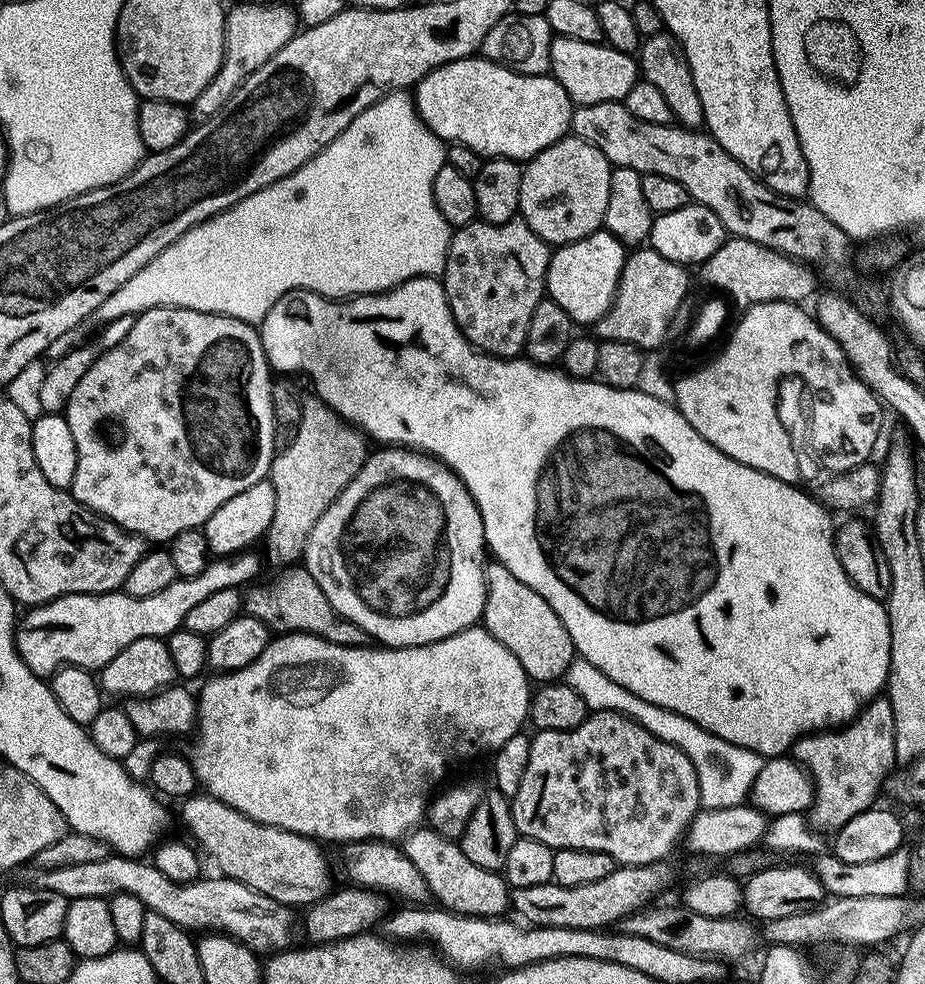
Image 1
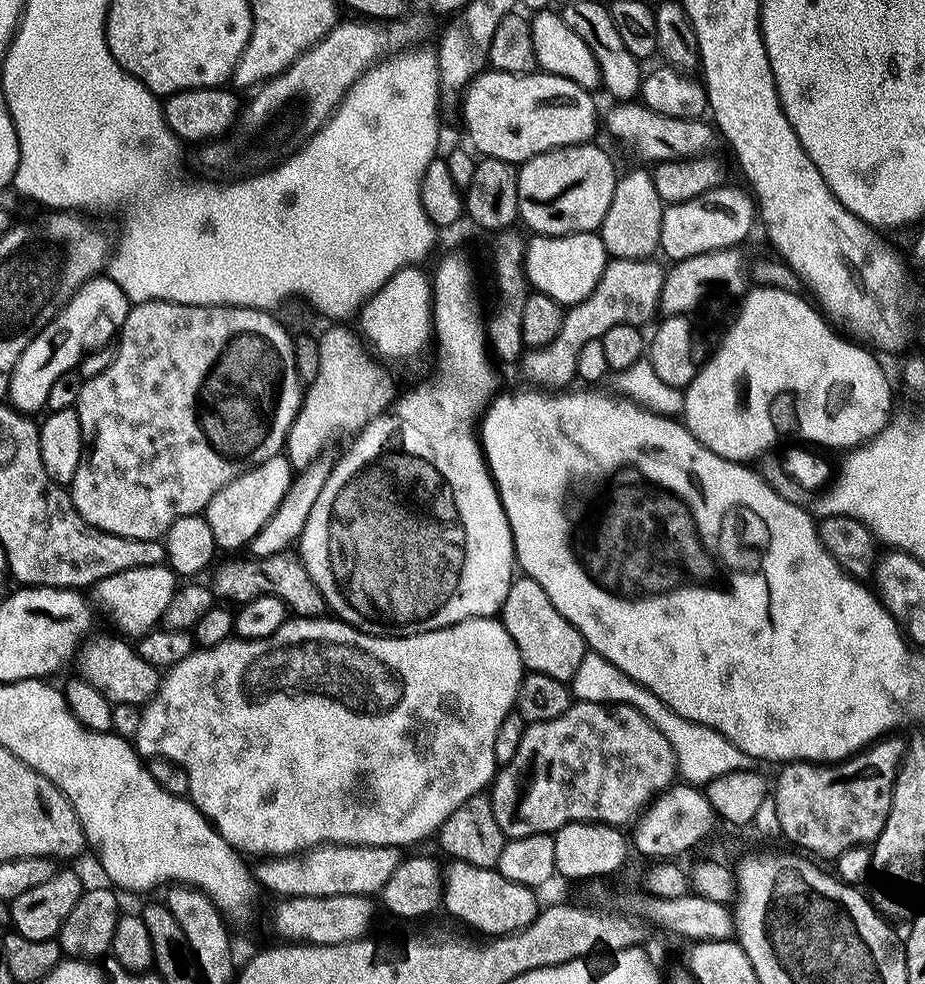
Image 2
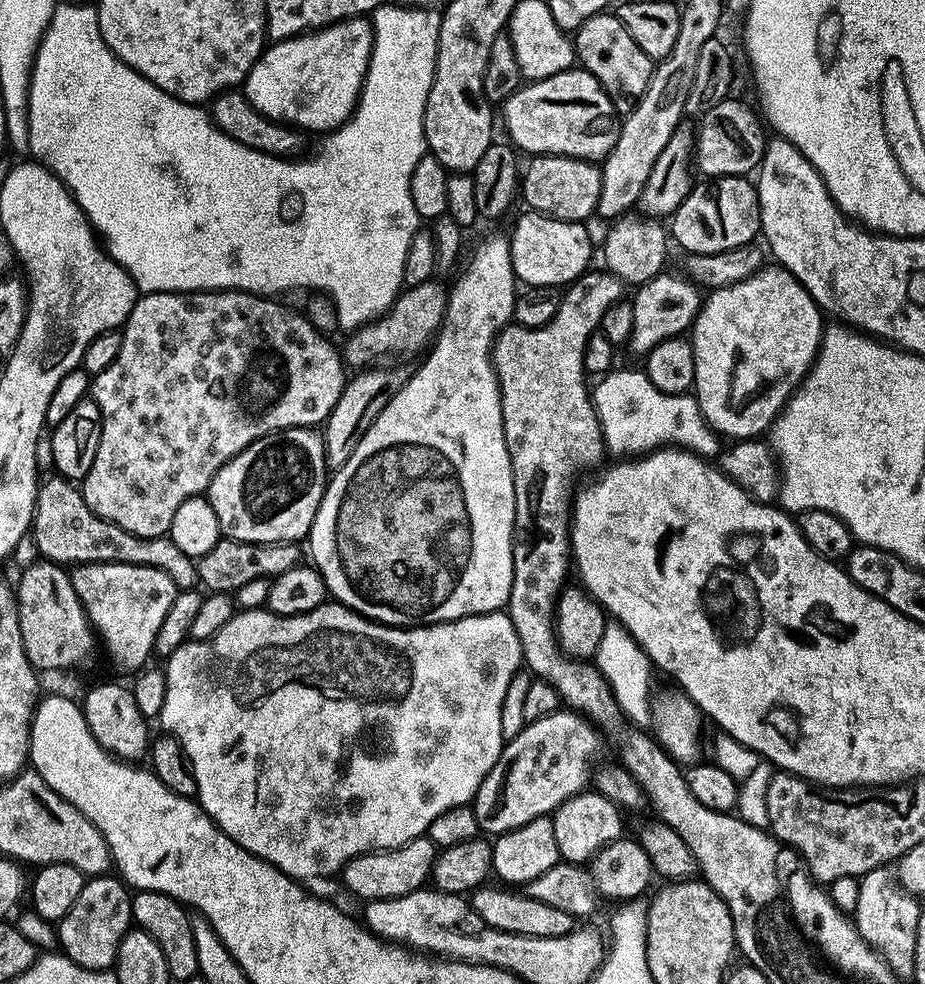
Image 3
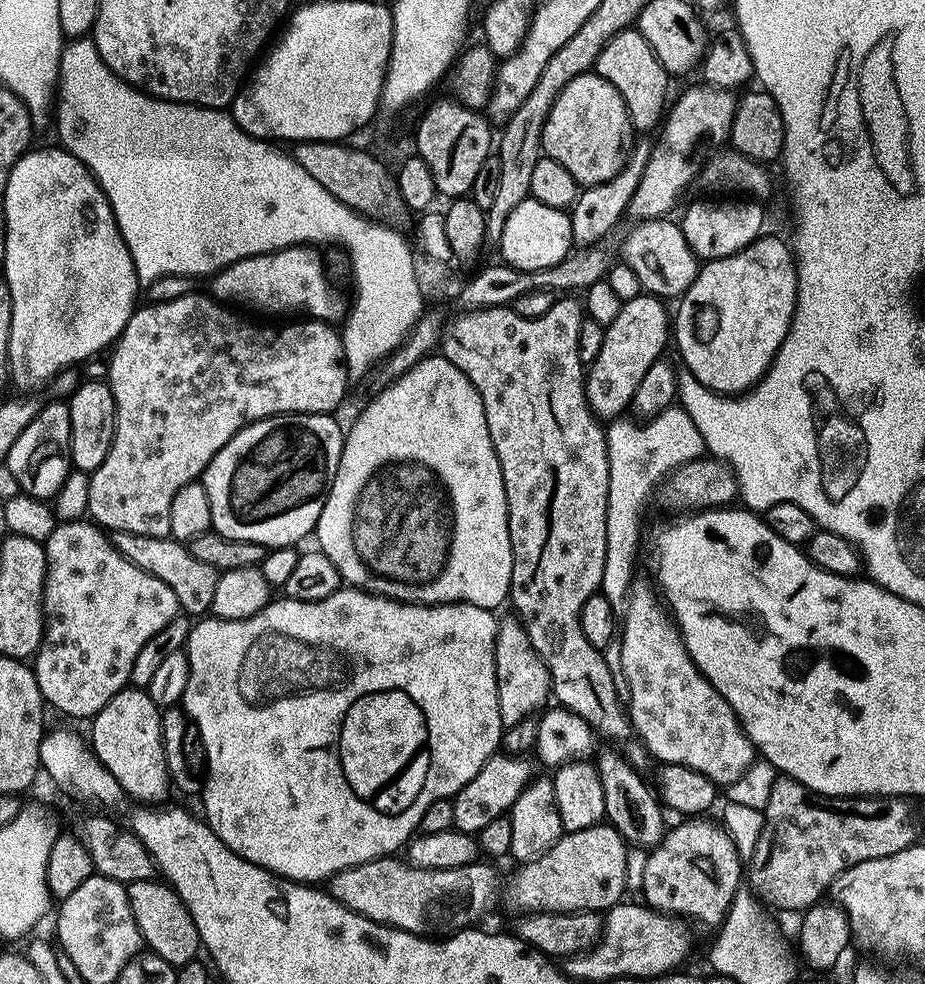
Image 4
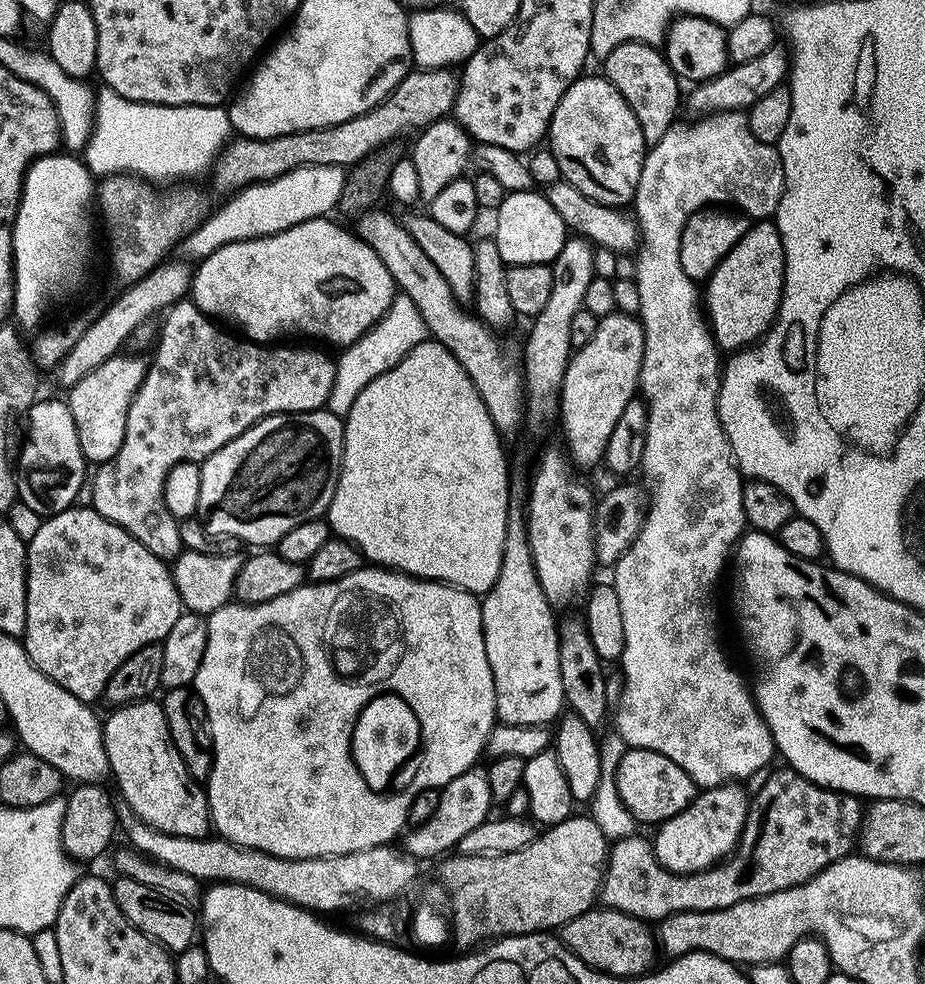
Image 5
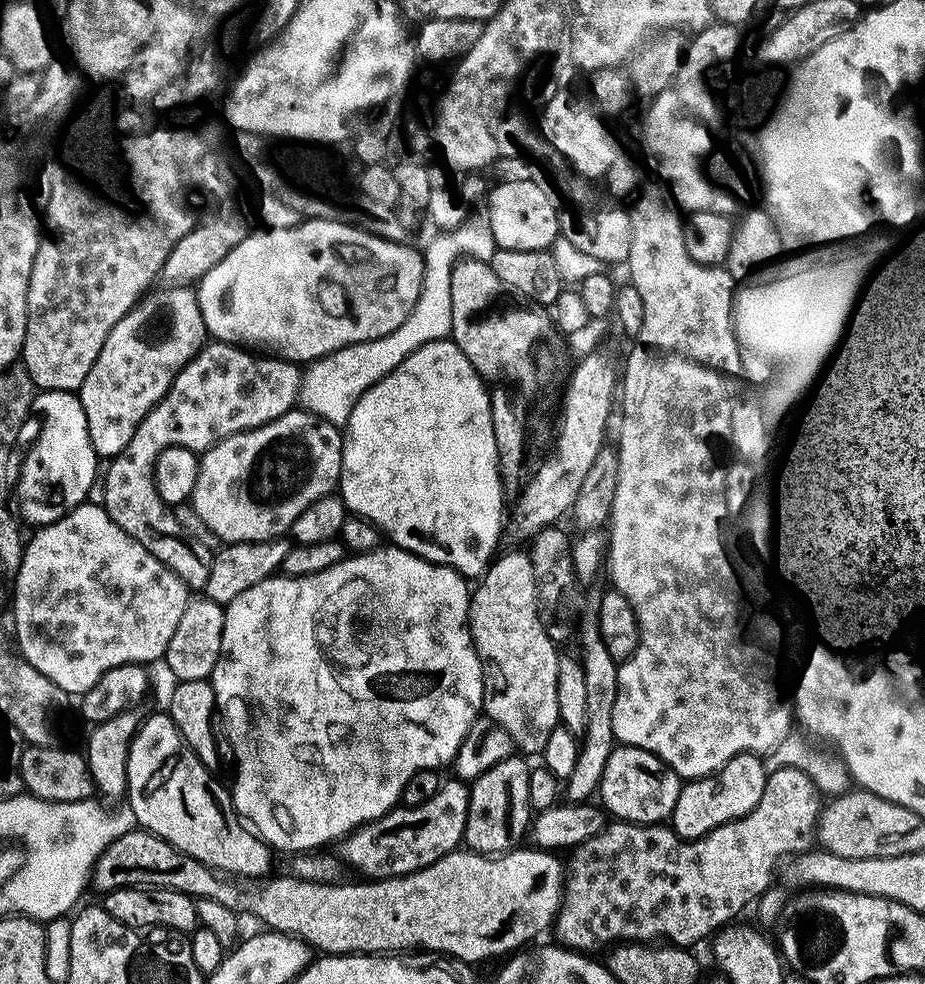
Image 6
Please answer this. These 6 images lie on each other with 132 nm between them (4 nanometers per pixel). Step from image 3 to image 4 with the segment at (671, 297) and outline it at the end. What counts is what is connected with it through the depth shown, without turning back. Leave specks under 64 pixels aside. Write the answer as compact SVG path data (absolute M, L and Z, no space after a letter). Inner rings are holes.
M635 296L621 303L618 318L605 327L602 350L598 350L598 358L587 365L584 381L588 405L601 421L611 422L629 411L646 370L665 355L664 347L670 344L670 312L664 306L665 301L659 296Z

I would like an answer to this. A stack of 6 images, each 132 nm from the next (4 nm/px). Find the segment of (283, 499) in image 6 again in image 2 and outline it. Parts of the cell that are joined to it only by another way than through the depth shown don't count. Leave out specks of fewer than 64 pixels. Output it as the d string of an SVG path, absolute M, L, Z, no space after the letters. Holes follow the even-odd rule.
M281 454L262 461L258 466L246 470L238 478L234 478L208 504L206 519L210 530L214 530L217 549L243 549L256 537L278 510L283 499L286 498L294 479L292 463L287 455Z

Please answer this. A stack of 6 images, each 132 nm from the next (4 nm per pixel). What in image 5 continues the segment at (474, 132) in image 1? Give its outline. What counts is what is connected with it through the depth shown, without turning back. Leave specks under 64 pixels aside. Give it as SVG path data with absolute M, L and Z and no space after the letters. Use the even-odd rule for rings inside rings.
M581 75L558 102L548 127L547 143L560 167L561 177L588 199L613 206L631 205L636 198L638 178L646 145L634 110L603 75Z

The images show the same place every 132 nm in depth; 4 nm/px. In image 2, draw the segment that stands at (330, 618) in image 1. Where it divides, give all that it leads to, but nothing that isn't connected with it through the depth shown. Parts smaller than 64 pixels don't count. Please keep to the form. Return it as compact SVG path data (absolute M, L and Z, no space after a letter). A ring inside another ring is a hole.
M289 550L270 554L269 556L249 555L248 560L228 560L210 579L210 587L221 601L231 602L233 605L249 604L254 598L263 596L277 596L288 603L289 609L297 617L323 617L326 612L322 590L310 576L310 570L304 565L303 559L295 551Z

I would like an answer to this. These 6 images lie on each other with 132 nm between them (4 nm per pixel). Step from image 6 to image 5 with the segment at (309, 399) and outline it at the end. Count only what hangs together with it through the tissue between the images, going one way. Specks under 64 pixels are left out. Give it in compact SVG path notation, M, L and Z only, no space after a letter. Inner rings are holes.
M402 294L393 296L392 305L384 312L383 318L369 332L363 332L353 344L347 345L341 351L344 353L338 356L334 386L330 390L326 405L327 411L341 418L347 417L348 411L354 406L354 398L358 398L358 394L362 394L362 390L366 390L366 386L370 386L374 378L398 366L405 354L414 350L414 346L418 346L423 340L429 339L429 336L426 322L422 320L422 314L418 314L418 306L414 306L414 302L410 302L410 298Z

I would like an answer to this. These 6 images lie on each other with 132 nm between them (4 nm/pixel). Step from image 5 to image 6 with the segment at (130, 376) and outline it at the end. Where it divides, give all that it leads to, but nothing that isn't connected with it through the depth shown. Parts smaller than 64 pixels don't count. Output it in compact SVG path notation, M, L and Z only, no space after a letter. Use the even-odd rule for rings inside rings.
M160 286L157 292L149 291L147 294L137 300L133 308L128 311L115 326L110 330L110 334L106 338L106 342L102 346L102 350L98 354L98 358L94 362L94 366L90 366L90 374L86 374L86 382L82 382L78 393L82 402L82 410L86 414L86 426L90 434L90 442L94 446L97 457L111 458L117 456L122 450L126 450L126 442L130 442L130 438L134 438L134 430L138 430L138 426L142 422L142 418L146 418L146 414L159 402L162 397L170 390L170 386L174 382L174 378L184 369L186 362L190 362L195 358L197 352L204 347L206 343L206 331L204 329L202 312L199 310L199 302L196 300L196 293L188 286Z

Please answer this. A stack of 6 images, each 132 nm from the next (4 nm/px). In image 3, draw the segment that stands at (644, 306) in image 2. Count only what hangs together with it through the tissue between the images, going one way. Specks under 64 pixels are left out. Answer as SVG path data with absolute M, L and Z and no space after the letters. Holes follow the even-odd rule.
M589 270L575 281L563 293L560 305L558 306L558 314L554 314L554 318L550 318L550 322L546 322L546 326L541 328L524 328L521 324L512 322L508 327L504 328L497 334L495 340L492 342L492 369L496 371L496 381L500 387L500 401L502 402L502 430L506 438L506 446L510 454L510 462L512 463L512 477L514 478L514 506L516 507L516 528L512 531L512 561L514 562L514 574L512 575L512 585L510 586L510 598L506 605L508 617L514 622L514 630L518 634L518 642L520 649L524 651L523 663L526 665L527 671L533 677L550 682L550 686L554 686L554 690L558 690L561 701L571 711L579 712L581 716L588 717L597 729L605 730L604 728L616 728L622 721L622 713L618 702L614 698L614 694L610 690L600 671L596 669L595 663L577 660L571 656L565 656L560 651L559 643L556 639L556 626L554 617L556 614L556 601L565 587L568 572L570 576L570 501L573 499L573 489L568 489L572 484L572 479L575 478L579 472L584 472L587 468L592 468L599 462L603 456L606 456L606 449L604 447L604 435L600 429L600 419L596 413L596 407L592 405L592 398L590 395L590 384L586 379L584 370L584 351L586 350L586 342L592 335L599 329L602 322L602 314L606 314L606 310L610 310L610 306L617 304L619 300L625 299L626 285L624 281L619 280L613 272L607 270Z

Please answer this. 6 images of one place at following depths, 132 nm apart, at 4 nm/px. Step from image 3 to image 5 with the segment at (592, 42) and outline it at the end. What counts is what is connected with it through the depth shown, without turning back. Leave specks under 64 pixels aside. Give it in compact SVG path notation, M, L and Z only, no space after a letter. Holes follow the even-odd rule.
M631 40L614 46L607 54L609 56L604 60L603 75L620 91L630 110L634 110L634 118L638 118L645 145L662 142L666 130L677 123L676 111L682 108L682 84L664 59L663 51L659 47Z

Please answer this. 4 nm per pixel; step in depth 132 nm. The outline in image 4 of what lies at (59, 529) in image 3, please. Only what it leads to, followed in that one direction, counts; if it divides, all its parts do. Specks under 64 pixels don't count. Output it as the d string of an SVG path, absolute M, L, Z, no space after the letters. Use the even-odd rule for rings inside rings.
M112 532L110 539L112 545L122 554L122 558L134 562L134 566L138 566L138 570L146 570L146 574L166 582L166 586L170 586L170 590L174 590L177 605L189 617L203 617L211 609L220 573L214 566L206 566L206 562L194 558L194 554L190 554L190 550L181 541L171 538L154 538L146 534L130 534L129 532Z

